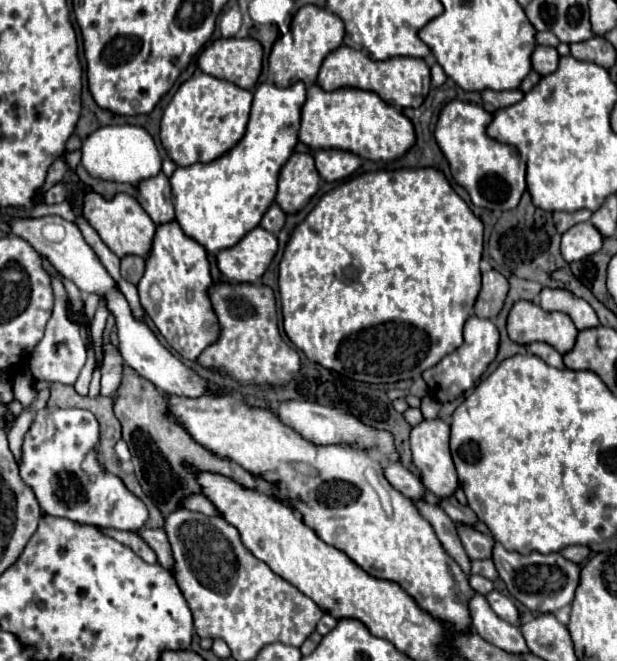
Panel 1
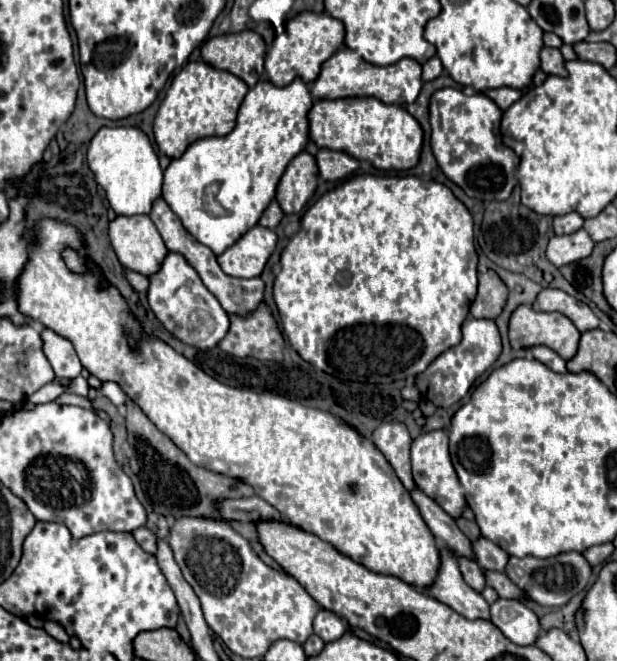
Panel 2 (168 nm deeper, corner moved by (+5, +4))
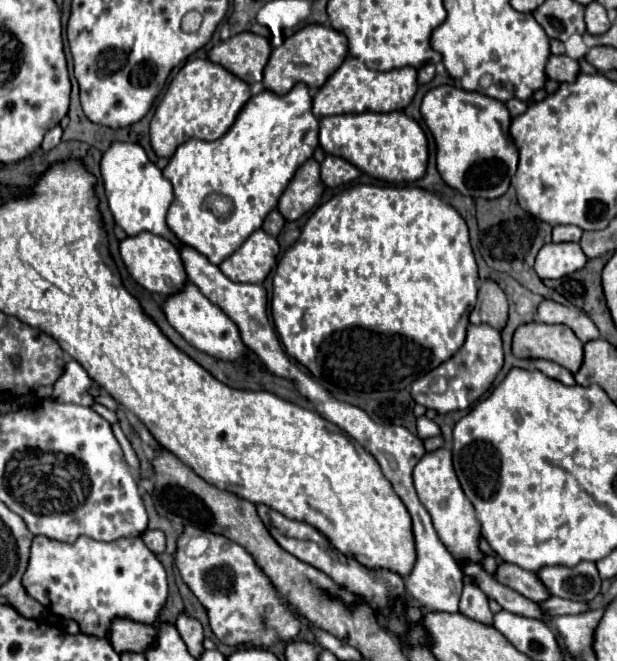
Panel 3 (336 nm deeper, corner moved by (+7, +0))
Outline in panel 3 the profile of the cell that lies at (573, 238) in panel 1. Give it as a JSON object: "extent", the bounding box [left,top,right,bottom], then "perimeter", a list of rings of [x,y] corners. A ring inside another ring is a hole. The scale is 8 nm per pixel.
{"extent":[534,243,586,279],"perimeter":[[[548,243],[540,249],[534,269],[542,279],[558,279],[582,269],[586,261],[578,243]]]}

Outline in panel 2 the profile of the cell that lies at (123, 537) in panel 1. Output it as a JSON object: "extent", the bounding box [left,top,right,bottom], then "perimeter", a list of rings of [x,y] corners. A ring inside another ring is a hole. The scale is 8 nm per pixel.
{"extent":[132,527,158,553],"perimeter":[[[140,527],[140,529],[138,529],[138,531],[134,531],[132,535],[136,537],[138,545],[140,545],[146,553],[156,553],[156,543],[158,543],[158,537],[156,537],[150,529]]]}

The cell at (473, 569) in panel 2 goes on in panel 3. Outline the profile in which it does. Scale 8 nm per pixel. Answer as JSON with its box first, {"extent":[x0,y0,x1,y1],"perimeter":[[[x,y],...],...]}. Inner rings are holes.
{"extent":[460,581,492,625],"perimeter":[[[472,581],[464,583],[464,593],[460,599],[460,613],[464,613],[466,617],[474,621],[492,625],[492,611],[488,609],[488,599],[480,591],[480,587],[474,585]]]}

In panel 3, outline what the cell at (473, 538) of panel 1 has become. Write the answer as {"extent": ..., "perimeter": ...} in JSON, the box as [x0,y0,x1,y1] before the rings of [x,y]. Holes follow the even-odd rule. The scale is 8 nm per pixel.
{"extent":[494,561,548,601],"perimeter":[[[498,561],[498,569],[494,573],[496,581],[518,591],[520,595],[524,595],[526,599],[532,599],[532,601],[544,601],[548,599],[548,591],[546,587],[538,581],[538,577],[532,573],[532,571],[526,571],[518,565],[512,565],[512,563],[506,563],[506,561]]]}

